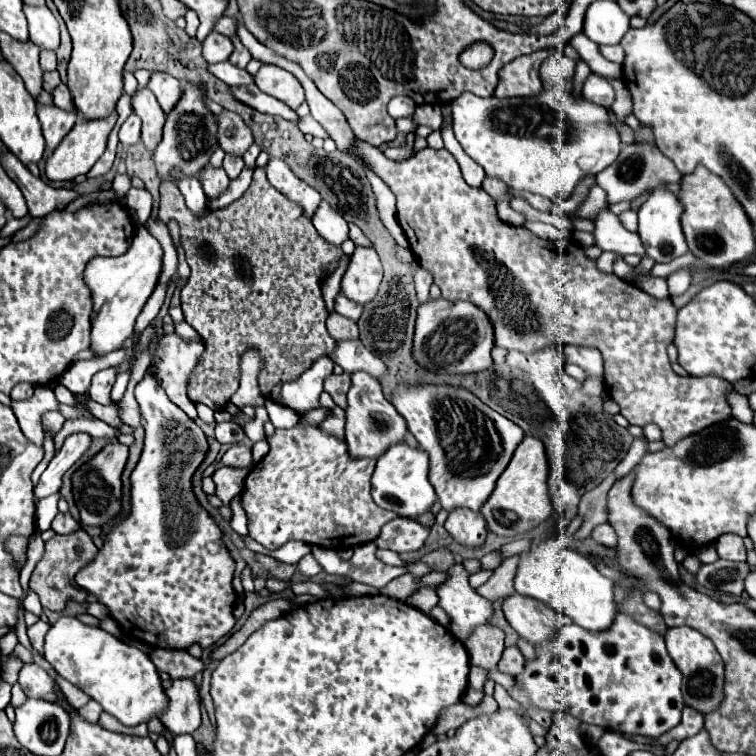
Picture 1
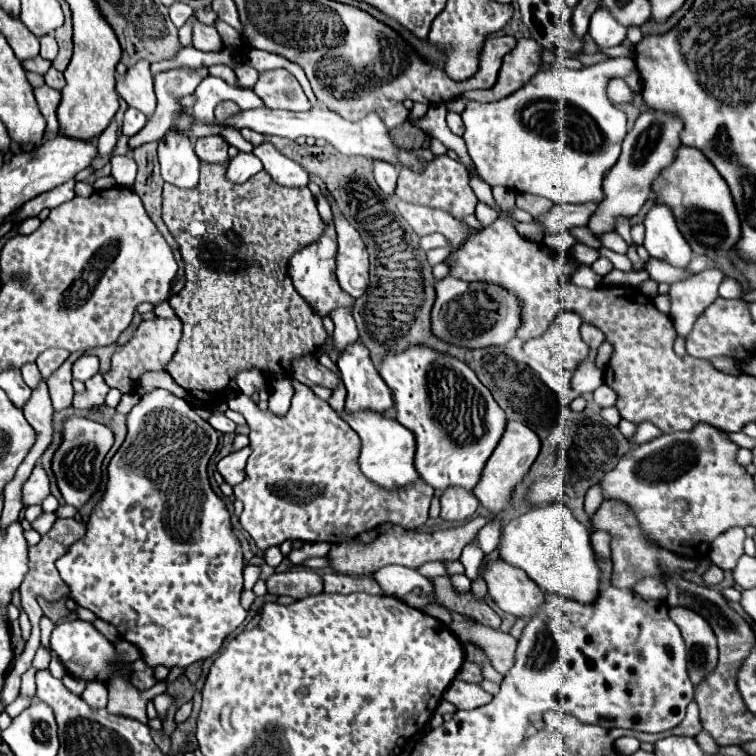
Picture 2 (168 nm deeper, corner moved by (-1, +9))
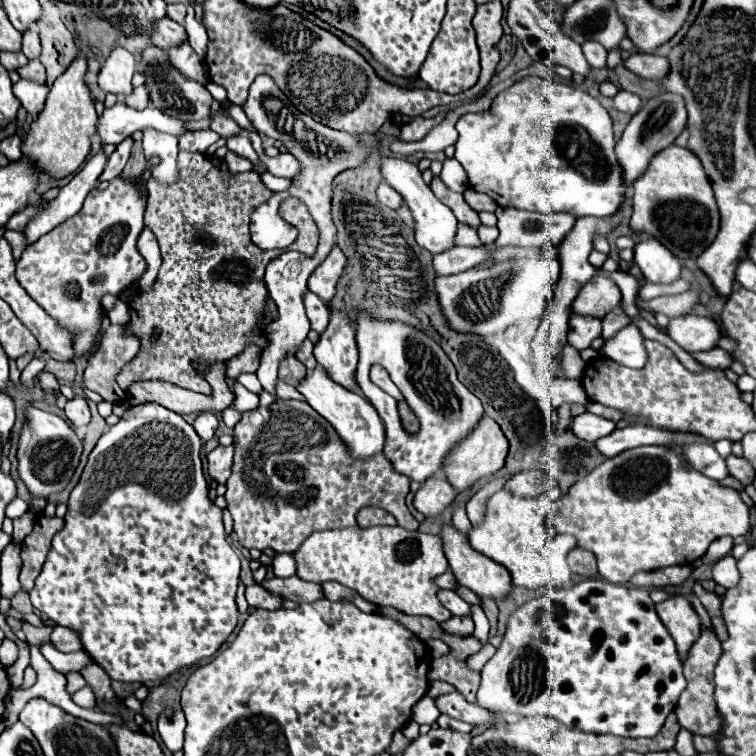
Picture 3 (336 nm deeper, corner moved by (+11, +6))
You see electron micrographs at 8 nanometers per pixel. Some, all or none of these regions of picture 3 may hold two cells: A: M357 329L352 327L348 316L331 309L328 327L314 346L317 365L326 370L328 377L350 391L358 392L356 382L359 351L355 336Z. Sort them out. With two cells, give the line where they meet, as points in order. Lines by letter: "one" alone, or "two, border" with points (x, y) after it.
A: one

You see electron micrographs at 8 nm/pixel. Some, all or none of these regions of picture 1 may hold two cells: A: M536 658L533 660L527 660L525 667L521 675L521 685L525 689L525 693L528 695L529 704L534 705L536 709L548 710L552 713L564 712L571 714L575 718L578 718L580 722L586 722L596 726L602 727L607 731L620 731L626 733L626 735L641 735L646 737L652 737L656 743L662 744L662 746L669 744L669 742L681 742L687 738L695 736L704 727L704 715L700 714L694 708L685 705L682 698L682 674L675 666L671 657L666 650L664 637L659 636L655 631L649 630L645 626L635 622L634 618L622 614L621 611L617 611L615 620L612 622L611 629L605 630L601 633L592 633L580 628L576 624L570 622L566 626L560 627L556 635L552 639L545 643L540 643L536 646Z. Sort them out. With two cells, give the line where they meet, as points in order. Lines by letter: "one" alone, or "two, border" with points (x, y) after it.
A: two, border (685, 705), (681, 710), (678, 723), (659, 735), (655, 740)

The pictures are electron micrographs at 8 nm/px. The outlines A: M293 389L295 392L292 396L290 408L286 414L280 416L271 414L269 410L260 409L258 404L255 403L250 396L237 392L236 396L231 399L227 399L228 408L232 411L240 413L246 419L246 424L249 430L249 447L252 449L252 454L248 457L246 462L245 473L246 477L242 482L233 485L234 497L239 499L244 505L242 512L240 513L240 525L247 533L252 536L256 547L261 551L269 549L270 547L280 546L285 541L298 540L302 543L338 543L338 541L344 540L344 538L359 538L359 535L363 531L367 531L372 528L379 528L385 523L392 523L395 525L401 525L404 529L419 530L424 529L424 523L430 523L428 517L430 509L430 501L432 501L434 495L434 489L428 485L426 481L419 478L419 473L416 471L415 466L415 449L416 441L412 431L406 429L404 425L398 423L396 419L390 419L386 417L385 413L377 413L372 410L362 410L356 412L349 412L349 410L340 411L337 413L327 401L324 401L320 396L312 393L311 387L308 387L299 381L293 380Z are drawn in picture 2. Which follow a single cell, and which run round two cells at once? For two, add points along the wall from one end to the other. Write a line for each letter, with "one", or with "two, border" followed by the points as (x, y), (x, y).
A: two, border (338, 413), (359, 438), (357, 461), (360, 470), (371, 481), (396, 490), (419, 479)

